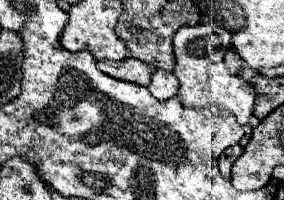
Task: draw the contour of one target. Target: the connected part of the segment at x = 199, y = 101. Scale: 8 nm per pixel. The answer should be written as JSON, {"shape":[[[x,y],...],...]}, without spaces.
{"shape":[[[214,22],[182,26],[174,34],[174,56],[176,56],[174,76],[180,82],[178,96],[186,106],[192,108],[206,108],[212,104],[224,106],[232,110],[238,124],[244,126],[248,124],[254,112],[254,90],[246,80],[230,74],[228,68],[224,66],[224,52],[228,48],[230,48],[230,32]]]}

